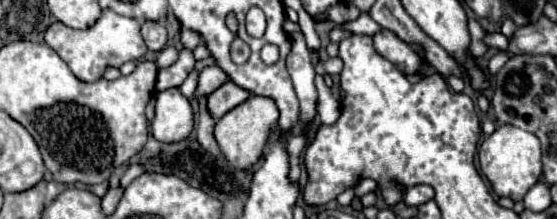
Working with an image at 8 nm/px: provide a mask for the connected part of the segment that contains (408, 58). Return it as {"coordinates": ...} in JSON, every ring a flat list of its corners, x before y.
{"coordinates":[[380,30,374,34,374,48,380,56,384,56,386,60,390,60,396,68,400,68,402,72,414,74,418,72,418,68,422,66,420,56,416,54,416,50,412,50,410,44,402,42,394,32,390,30]]}

